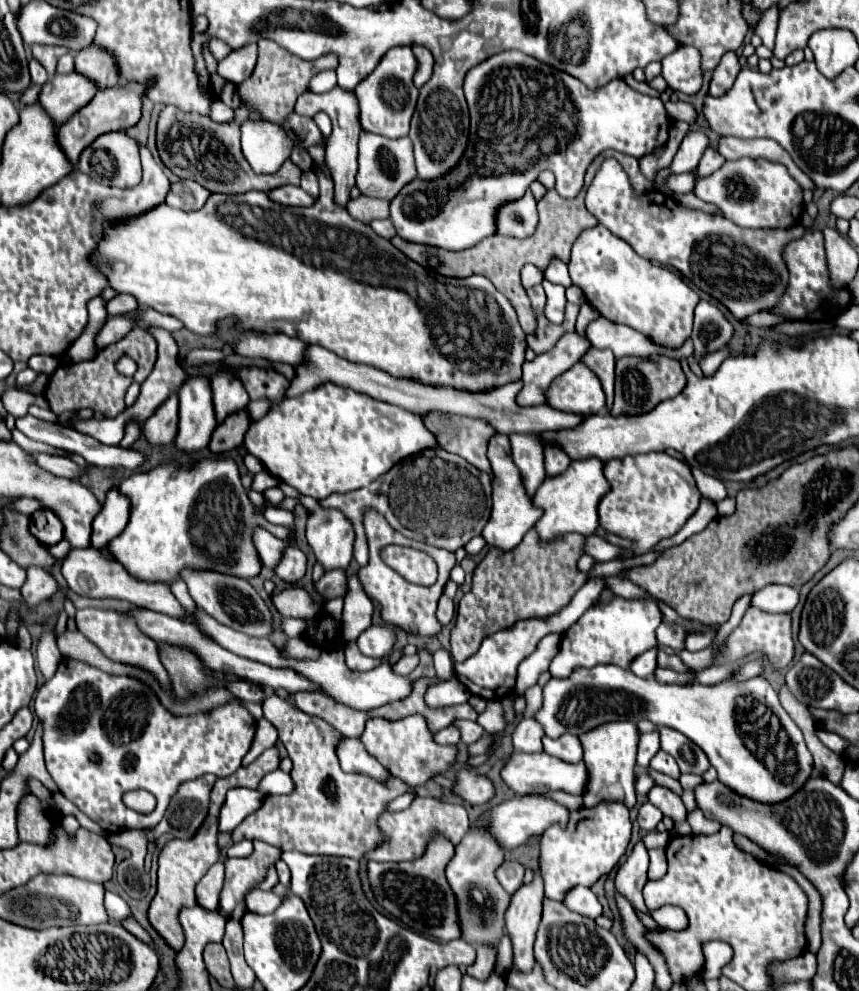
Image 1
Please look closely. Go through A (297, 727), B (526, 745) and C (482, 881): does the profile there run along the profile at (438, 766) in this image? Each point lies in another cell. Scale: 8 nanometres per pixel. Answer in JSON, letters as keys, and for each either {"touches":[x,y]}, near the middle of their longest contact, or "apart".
{"A":{"touches":[402,780]},"B":"apart","C":"apart"}

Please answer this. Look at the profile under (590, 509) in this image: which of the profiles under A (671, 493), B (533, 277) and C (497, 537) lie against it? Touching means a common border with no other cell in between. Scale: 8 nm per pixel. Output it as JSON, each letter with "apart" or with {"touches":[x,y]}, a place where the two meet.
{"A":{"touches":[604,495]},"B":"apart","C":{"touches":[538,508]}}

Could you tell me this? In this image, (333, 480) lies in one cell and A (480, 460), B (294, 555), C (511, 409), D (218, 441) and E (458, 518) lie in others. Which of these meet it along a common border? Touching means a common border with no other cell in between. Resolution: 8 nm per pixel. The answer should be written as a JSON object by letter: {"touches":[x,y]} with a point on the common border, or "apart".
{"A":{"touches":[430,431]},"B":"apart","C":{"touches":[360,392]},"D":{"touches":[245,433]},"E":{"touches":[379,476]}}

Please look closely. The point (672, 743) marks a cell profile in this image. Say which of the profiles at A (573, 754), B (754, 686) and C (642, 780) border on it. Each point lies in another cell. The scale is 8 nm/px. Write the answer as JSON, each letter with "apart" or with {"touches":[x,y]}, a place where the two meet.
{"A":"apart","B":{"touches":[689,739]},"C":"apart"}

